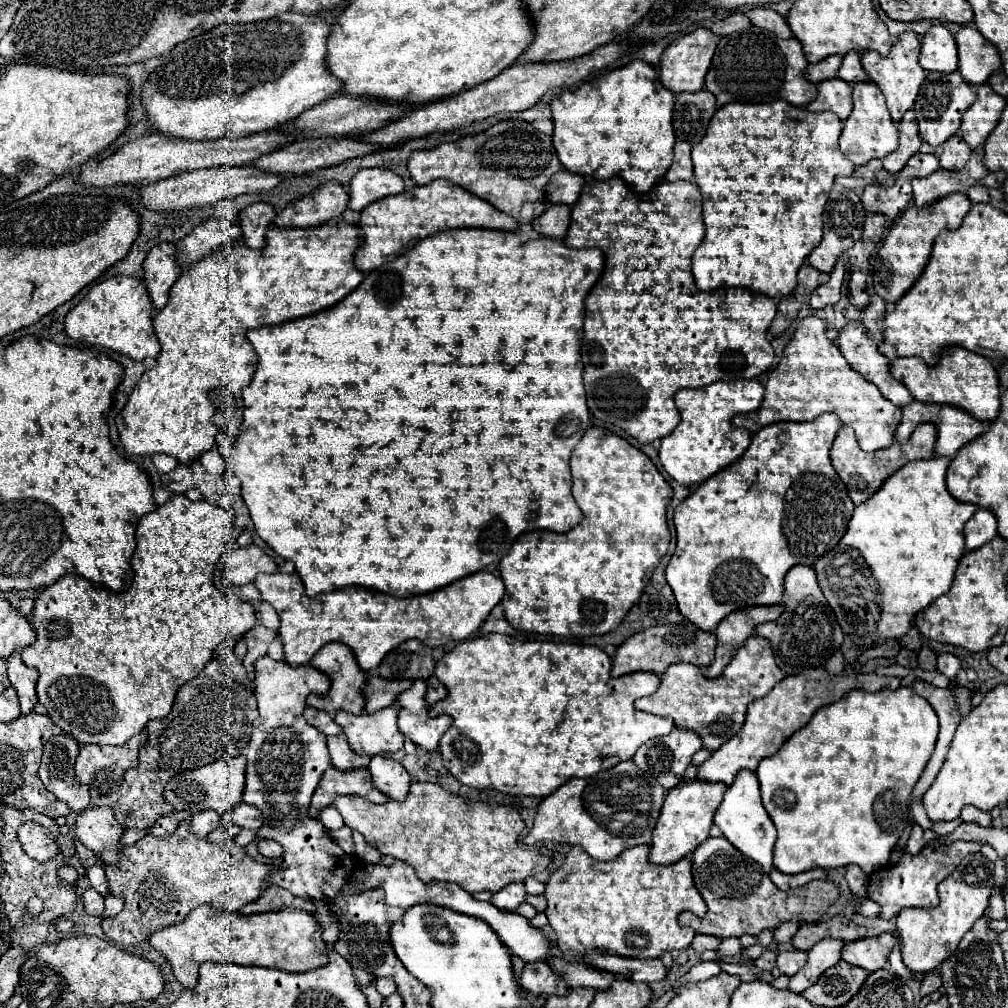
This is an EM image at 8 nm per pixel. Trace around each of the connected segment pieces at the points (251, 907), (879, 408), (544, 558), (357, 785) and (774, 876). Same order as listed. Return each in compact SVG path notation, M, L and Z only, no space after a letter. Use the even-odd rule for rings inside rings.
M270 885L256 901L248 903L246 907L240 909L240 913L250 915L250 913L264 913L264 911L278 911L278 909L302 909L308 913L316 913L316 905L306 899L306 897L294 897L288 889L282 889L278 885Z
M818 317L798 321L794 335L784 347L780 363L770 371L766 395L756 413L736 415L734 427L744 427L752 433L780 421L814 421L824 411L832 411L842 423L856 431L856 439L864 451L886 449L894 443L894 431L900 423L900 409L882 397L878 387L868 383L854 371L834 341L826 337L826 325Z
M590 427L572 453L570 469L572 494L582 509L582 521L568 533L524 533L500 561L500 577L506 585L506 595L500 605L508 623L520 631L560 637L610 633L622 623L632 605L638 603L650 575L668 551L670 529L666 509L670 505L672 487L648 455L616 433L602 427Z
M330 767L324 773L324 779L320 779L318 789L312 795L310 803L310 815L318 817L318 813L334 803L338 795L360 795L372 803L386 803L388 797L378 791L370 783L370 773L366 769L352 769L342 771L338 767Z
M772 869L770 879L778 889L788 891L788 889L794 889L794 887L802 887L804 883L814 881L814 879L826 879L826 871L824 869L812 869L812 871L798 873L798 875L784 875L778 869Z

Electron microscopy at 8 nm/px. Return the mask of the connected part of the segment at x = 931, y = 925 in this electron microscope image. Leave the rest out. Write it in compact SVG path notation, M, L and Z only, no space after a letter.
M982 853L968 855L956 871L944 879L938 885L938 897L940 905L934 909L920 909L920 907L906 907L904 911L898 913L898 933L902 937L902 961L916 973L926 973L936 967L952 953L956 951L960 939L964 933L974 925L974 921L986 911L990 903L990 893L992 893L992 871L994 863L986 859Z

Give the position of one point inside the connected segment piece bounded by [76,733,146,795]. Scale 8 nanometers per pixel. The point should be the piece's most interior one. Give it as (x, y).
(101, 767)

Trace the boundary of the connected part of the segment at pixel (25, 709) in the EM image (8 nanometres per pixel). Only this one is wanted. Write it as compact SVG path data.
M20 651L12 653L8 661L10 661L8 663L8 675L10 675L8 679L18 693L22 713L30 713L34 709L34 705L38 703L38 695L36 695L38 671L24 665L24 661L20 659Z

